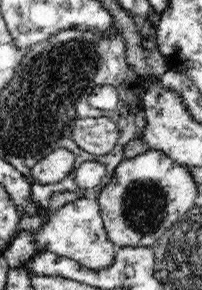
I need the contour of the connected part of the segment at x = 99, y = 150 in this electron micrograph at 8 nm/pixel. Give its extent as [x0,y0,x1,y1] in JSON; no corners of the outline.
[71,116,118,156]

